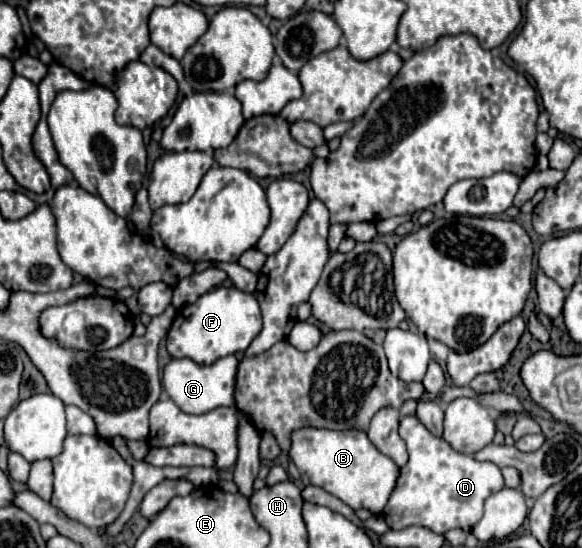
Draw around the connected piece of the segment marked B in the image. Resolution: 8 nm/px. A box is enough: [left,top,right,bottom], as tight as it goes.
[290,428,400,514]

